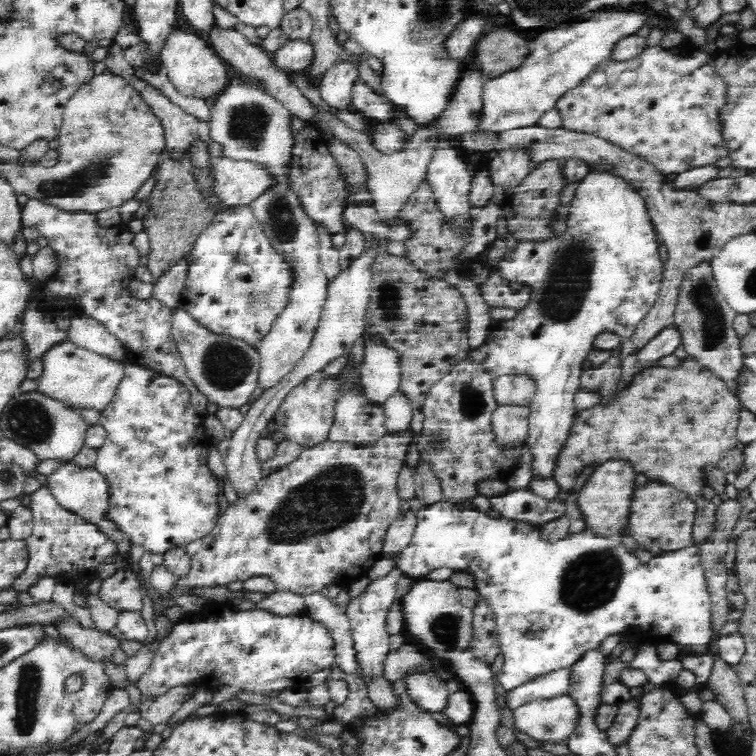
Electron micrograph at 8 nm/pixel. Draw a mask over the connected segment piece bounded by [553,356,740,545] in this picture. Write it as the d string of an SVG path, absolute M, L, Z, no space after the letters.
M687 356L680 360L677 367L646 367L634 375L631 385L620 390L610 404L598 403L575 413L570 434L558 453L553 479L558 483L560 491L576 493L576 478L584 468L599 466L608 460L624 460L633 466L636 474L645 474L652 482L668 484L684 492L696 504L693 540L696 545L701 545L714 531L717 510L717 506L703 497L705 476L739 443L739 414L739 398L722 379L693 357Z

